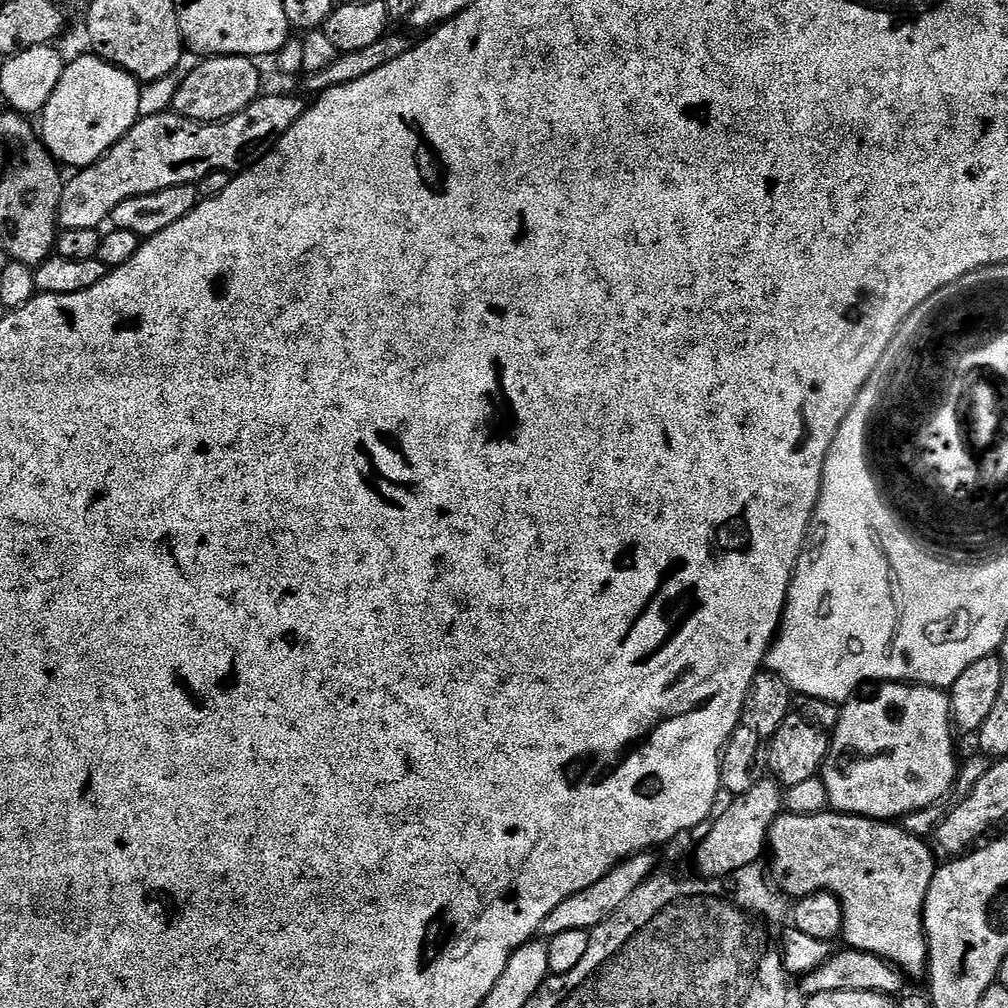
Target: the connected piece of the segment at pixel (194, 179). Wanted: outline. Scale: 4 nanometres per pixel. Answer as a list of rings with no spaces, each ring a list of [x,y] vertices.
[[[261,94],[240,113],[234,113],[232,117],[212,123],[188,120],[172,110],[154,114],[153,117],[141,116],[136,125],[104,157],[95,160],[88,168],[79,169],[73,175],[76,177],[65,183],[64,193],[60,199],[59,223],[64,228],[99,229],[100,223],[103,220],[105,223],[111,217],[112,211],[132,196],[154,194],[170,186],[195,185],[211,172],[235,173],[269,151],[276,141],[286,134],[286,130],[290,130],[290,126],[294,126],[294,122],[302,118],[305,107],[305,101],[300,101],[296,96]]]

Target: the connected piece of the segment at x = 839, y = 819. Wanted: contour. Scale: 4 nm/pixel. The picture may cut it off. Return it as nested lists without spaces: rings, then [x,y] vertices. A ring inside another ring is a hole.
[[[823,810],[809,816],[785,811],[776,819],[774,826],[770,826],[767,851],[770,856],[772,852],[771,879],[785,897],[833,892],[839,898],[844,911],[842,940],[848,948],[857,948],[860,952],[889,960],[908,978],[923,977],[927,973],[924,903],[938,867],[937,857],[927,839],[910,834],[899,823],[871,820],[868,816],[849,816],[835,810]]]

